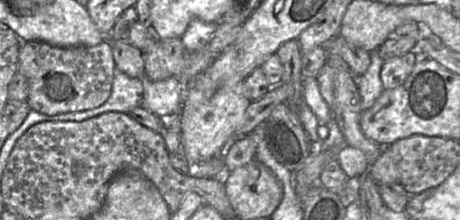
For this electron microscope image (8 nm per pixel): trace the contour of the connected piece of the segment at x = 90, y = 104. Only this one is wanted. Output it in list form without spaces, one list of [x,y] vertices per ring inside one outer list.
[[[110,40],[91,47],[59,47],[43,41],[26,41],[19,52],[17,71],[28,80],[26,101],[30,109],[57,115],[90,110],[104,104],[111,94],[115,68]]]

